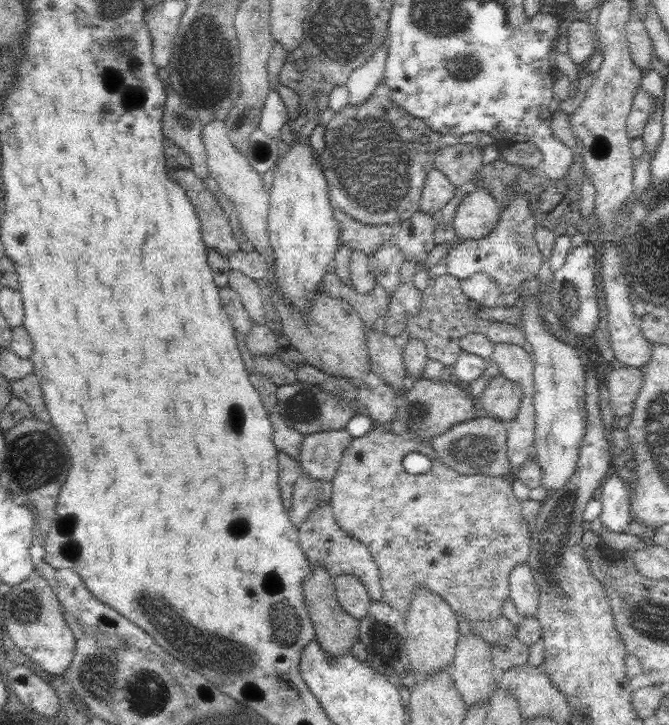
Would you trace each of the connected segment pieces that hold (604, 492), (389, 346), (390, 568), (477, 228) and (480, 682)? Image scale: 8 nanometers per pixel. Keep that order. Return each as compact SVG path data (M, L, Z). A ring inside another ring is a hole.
M615 470L609 472L607 480L601 484L597 498L601 500L601 516L599 522L605 530L621 534L627 530L631 522L631 508L629 508L629 488L621 478L615 474Z
M367 324L367 354L369 354L369 364L371 372L379 376L385 384L389 384L397 396L401 398L405 388L403 388L403 378L407 376L405 370L405 360L403 360L403 350L399 350L389 334L377 334L369 324Z
M373 424L365 436L351 440L331 484L333 520L341 532L361 542L371 554L379 568L381 596L387 606L403 616L419 586L439 596L455 616L463 614L469 624L501 616L501 604L509 598L509 574L519 564L527 564L531 546L531 522L523 520L519 500L511 494L511 484L505 478L459 474L437 460L427 440L395 436L389 428ZM409 452L425 454L431 460L431 470L423 476L405 472L401 462Z
M477 186L473 192L463 196L453 216L455 236L459 240L479 240L493 232L499 222L499 202L489 196L487 188Z
M475 632L459 636L455 658L447 668L465 706L487 702L497 688L497 670L491 664L491 646Z

